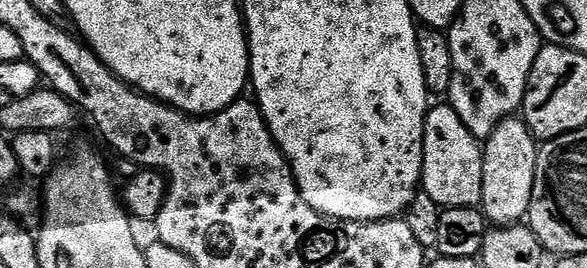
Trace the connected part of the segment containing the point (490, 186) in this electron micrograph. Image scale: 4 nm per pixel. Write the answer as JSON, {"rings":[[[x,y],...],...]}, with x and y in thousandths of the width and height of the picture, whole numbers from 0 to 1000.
{"rings":[[[867,440],[823,526],[821,739],[818,761],[826,821],[838,843],[888,832],[898,810],[910,709],[917,526],[886,440]]]}

